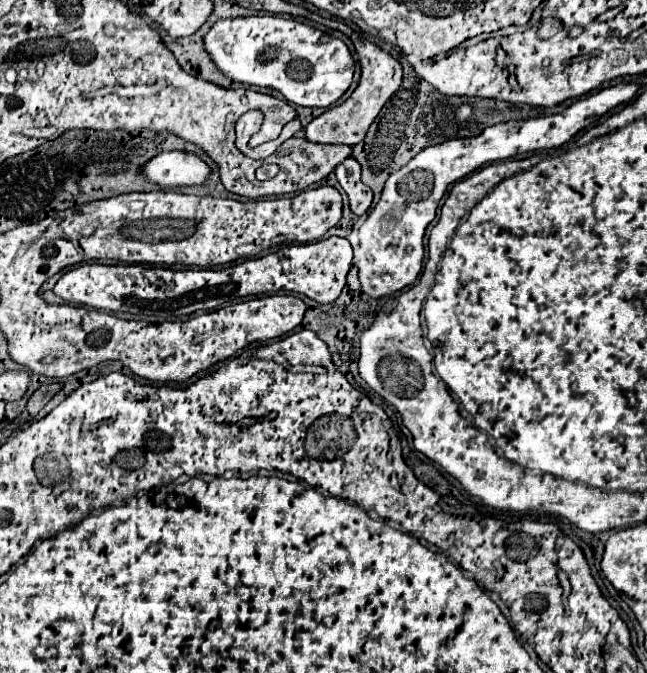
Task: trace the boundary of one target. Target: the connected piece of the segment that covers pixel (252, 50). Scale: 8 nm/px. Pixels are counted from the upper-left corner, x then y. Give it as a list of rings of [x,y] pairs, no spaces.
[[[273,14],[217,20],[205,34],[203,46],[223,76],[241,84],[275,88],[291,104],[311,108],[335,104],[351,86],[355,70],[345,42],[309,24]]]

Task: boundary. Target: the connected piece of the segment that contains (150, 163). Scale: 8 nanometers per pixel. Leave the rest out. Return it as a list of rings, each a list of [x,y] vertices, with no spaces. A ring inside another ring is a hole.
[[[169,150],[147,160],[141,174],[161,188],[201,186],[209,180],[211,168],[193,152]]]

